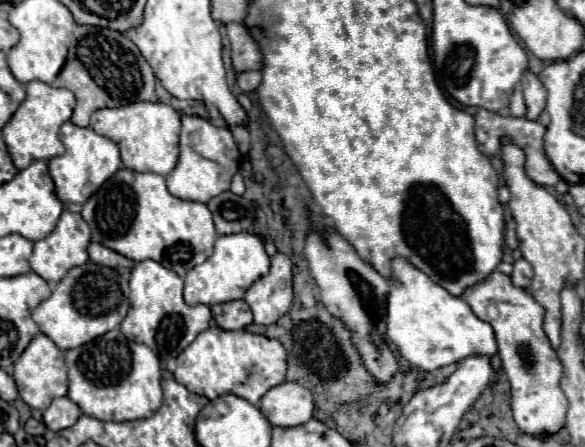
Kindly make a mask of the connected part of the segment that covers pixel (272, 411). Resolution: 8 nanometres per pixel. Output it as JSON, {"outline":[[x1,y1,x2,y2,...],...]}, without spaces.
{"outline":[[284,382,264,394,260,410,272,426,300,426,312,418,314,398,298,382]]}

